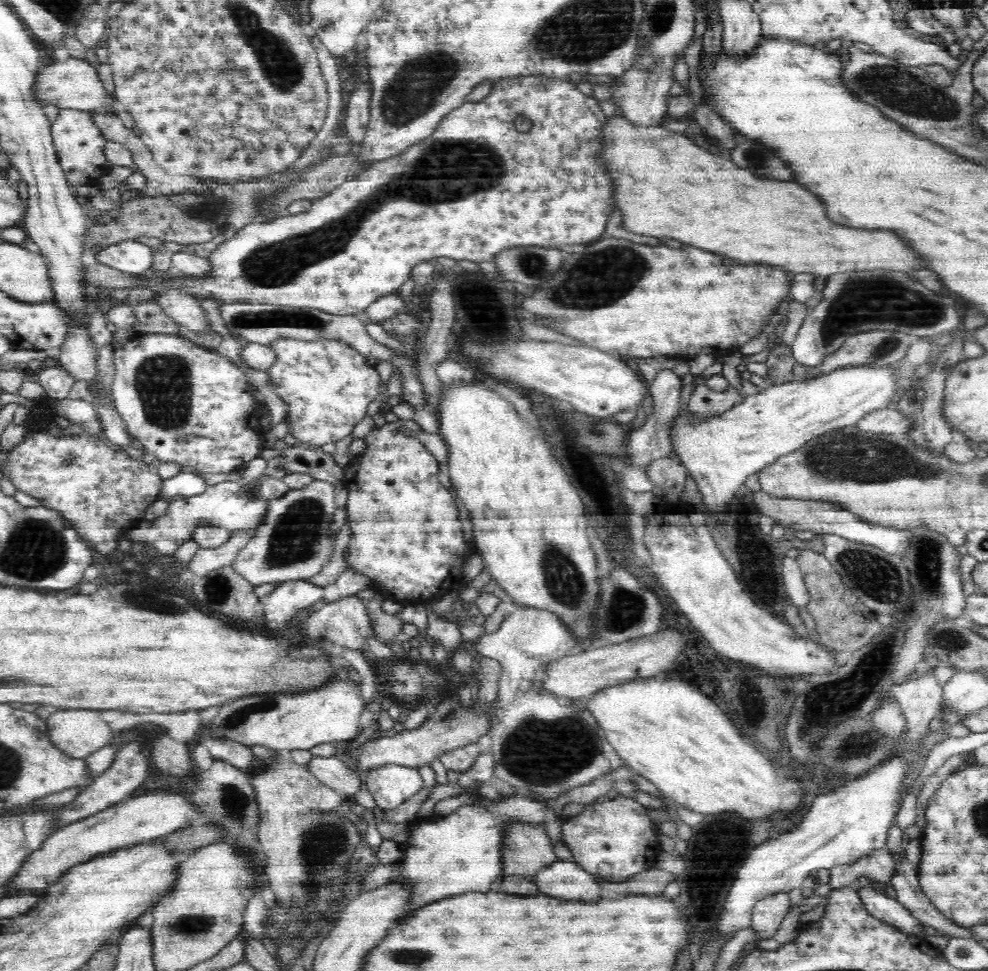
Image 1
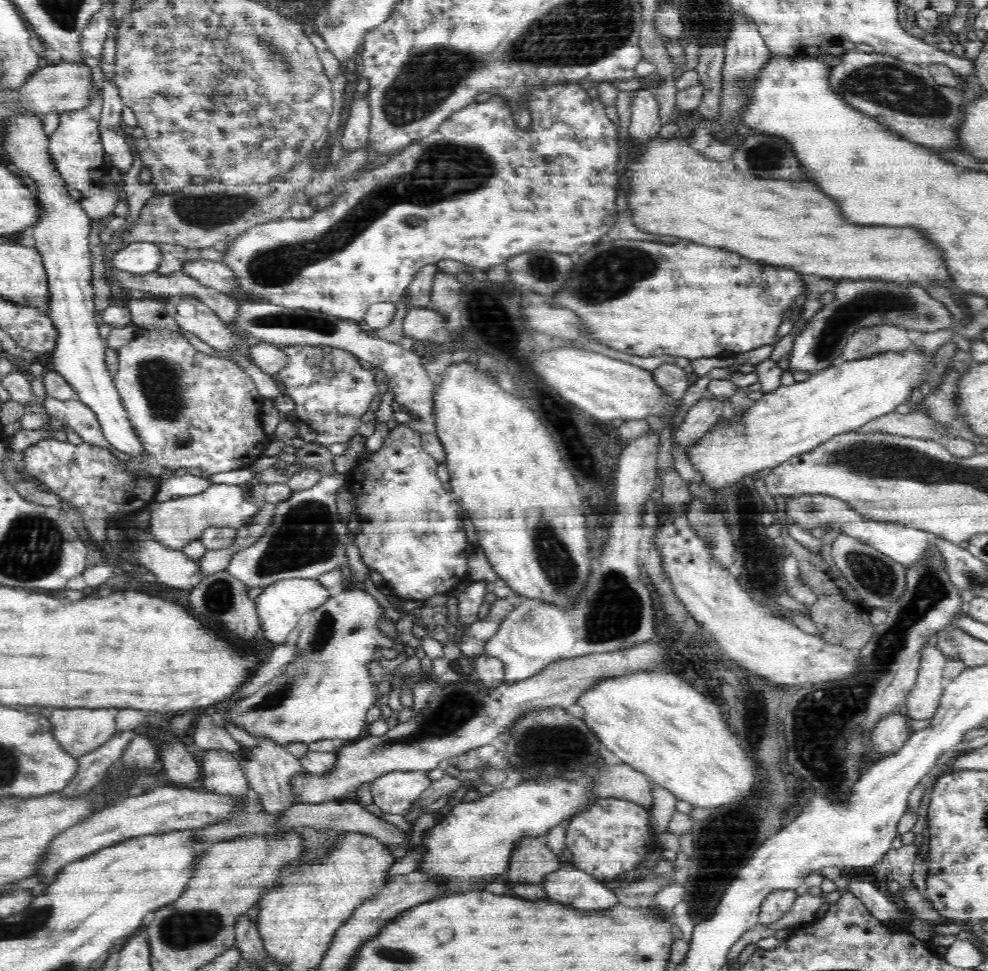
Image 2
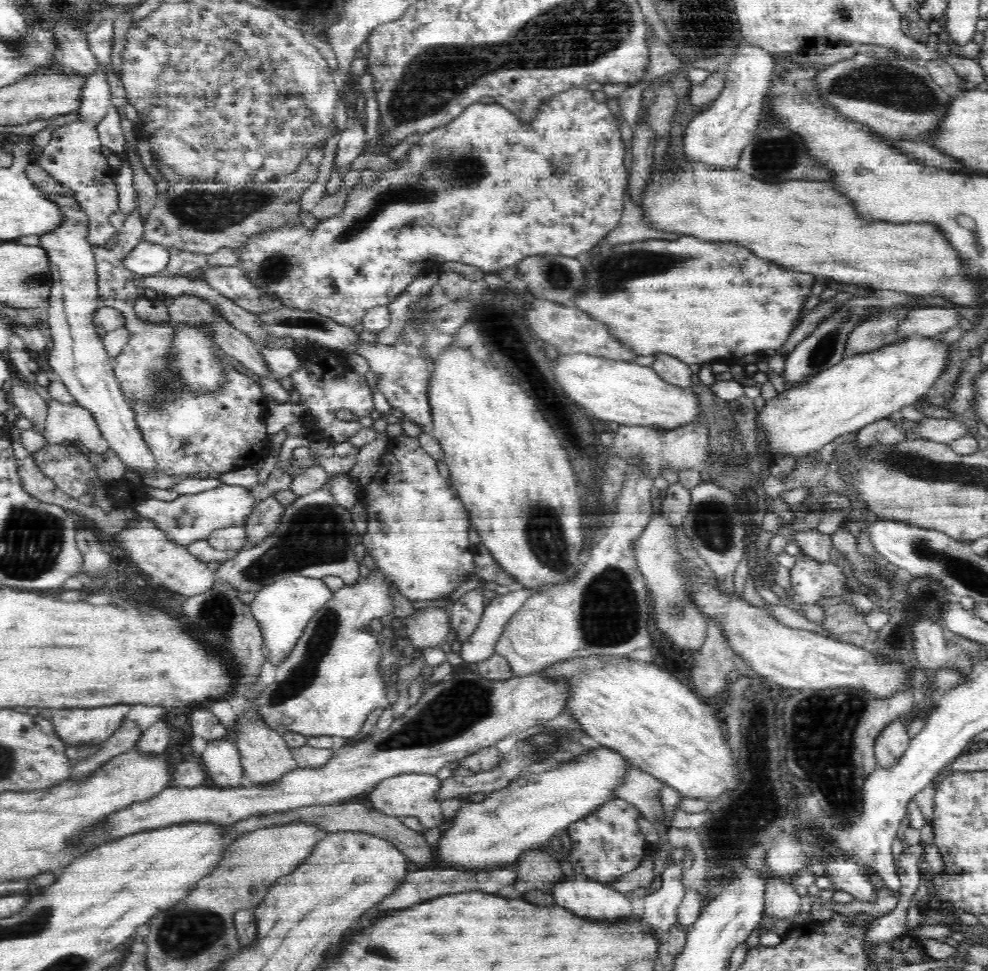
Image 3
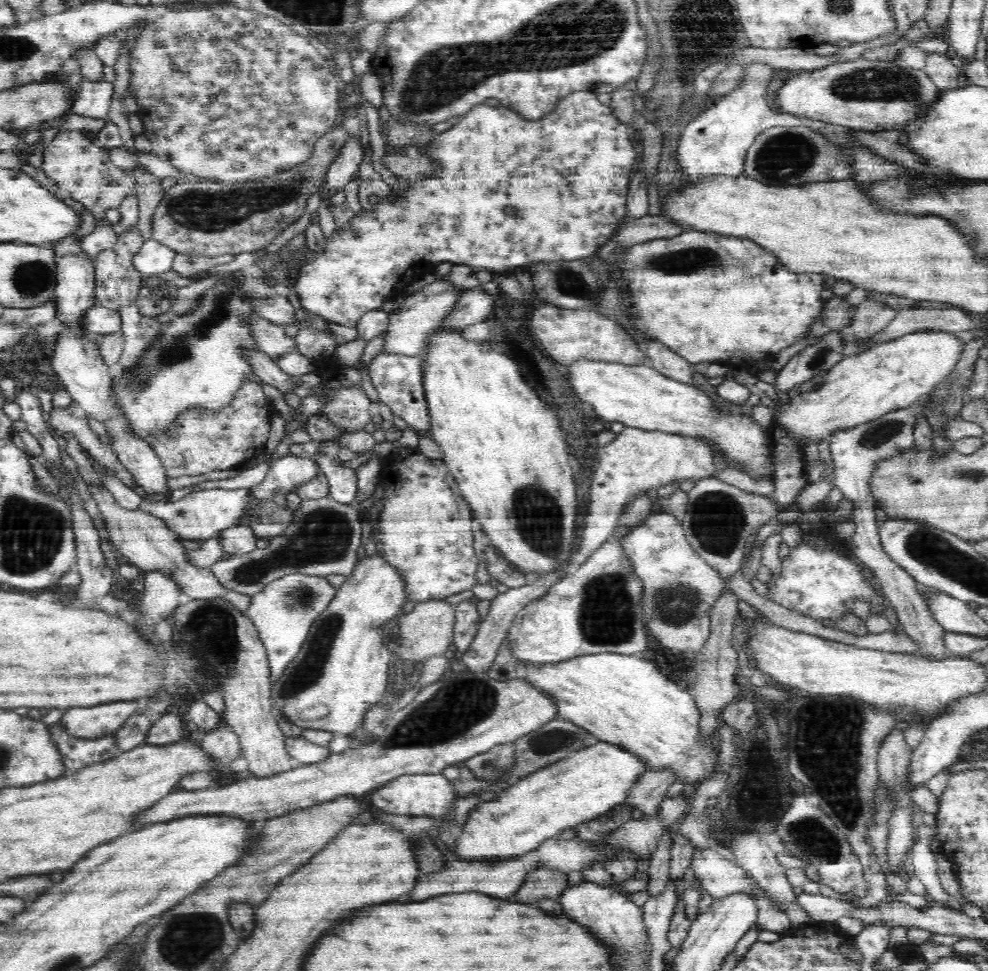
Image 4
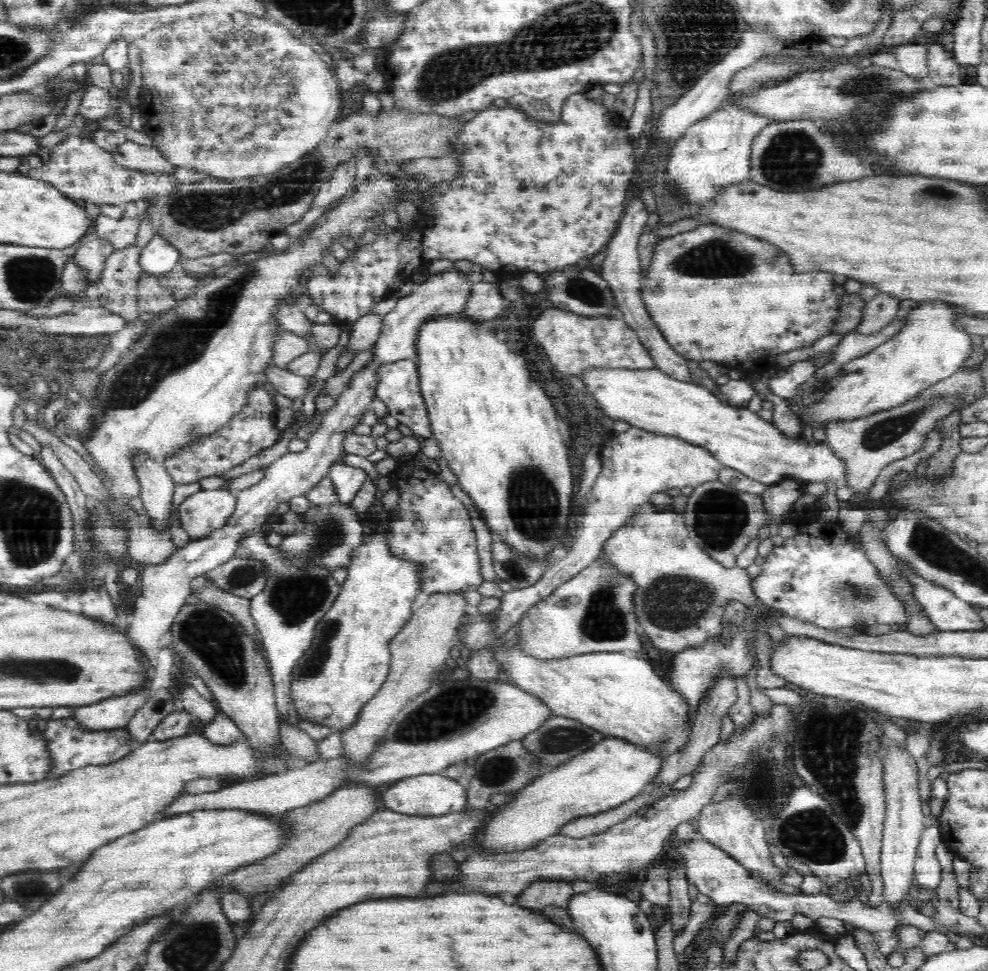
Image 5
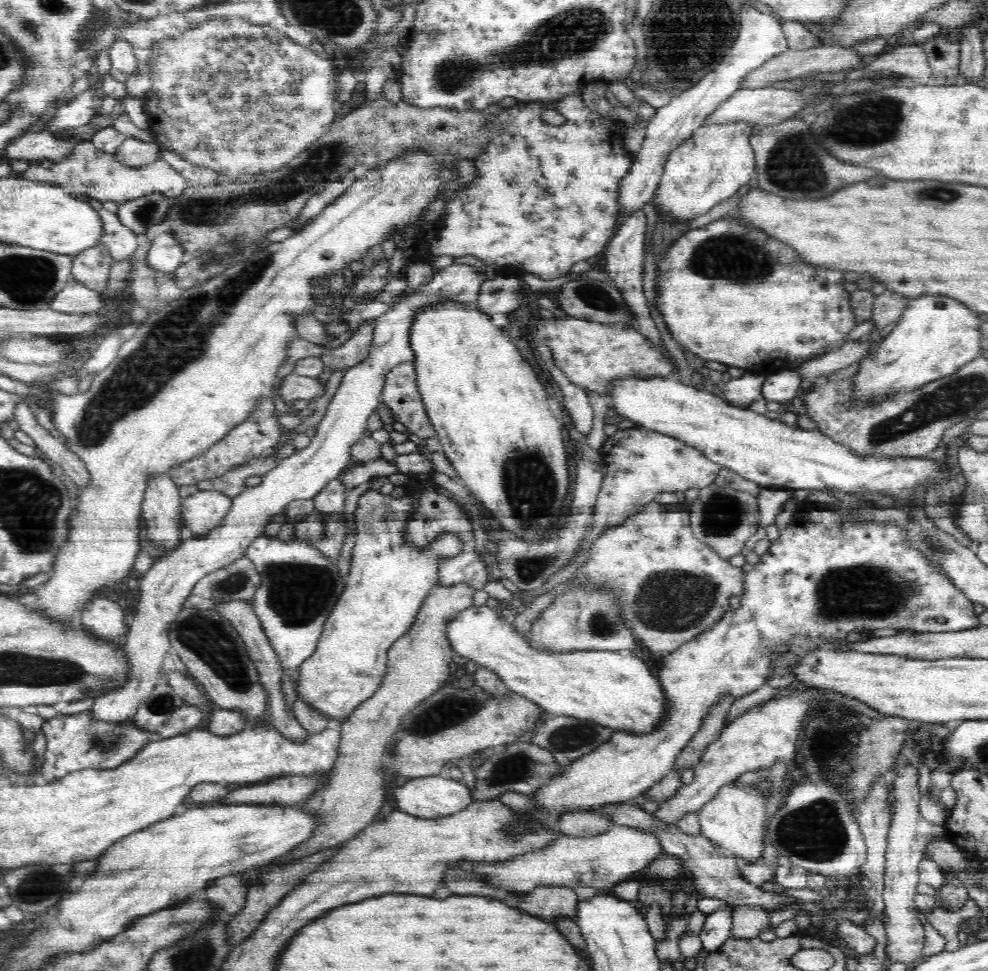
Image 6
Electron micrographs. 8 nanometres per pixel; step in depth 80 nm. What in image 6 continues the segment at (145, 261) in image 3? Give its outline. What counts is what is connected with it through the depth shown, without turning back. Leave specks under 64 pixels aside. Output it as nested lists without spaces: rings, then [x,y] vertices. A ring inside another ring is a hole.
[[[162,233],[151,242],[147,263],[156,271],[175,272],[187,259],[182,245],[170,233]]]

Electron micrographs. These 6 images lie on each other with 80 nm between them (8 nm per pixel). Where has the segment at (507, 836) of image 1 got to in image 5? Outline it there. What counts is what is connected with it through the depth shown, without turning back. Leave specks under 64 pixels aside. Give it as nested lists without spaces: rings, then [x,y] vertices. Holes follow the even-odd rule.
[[[540,878],[538,882],[532,882],[526,890],[520,893],[518,906],[526,906],[526,908],[557,906],[567,909],[573,894],[571,883],[564,879]]]

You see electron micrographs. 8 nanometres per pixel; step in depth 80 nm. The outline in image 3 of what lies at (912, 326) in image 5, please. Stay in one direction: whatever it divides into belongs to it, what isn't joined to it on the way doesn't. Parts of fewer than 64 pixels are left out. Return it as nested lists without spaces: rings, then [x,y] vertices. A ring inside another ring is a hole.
[[[906,336],[899,343],[883,346],[875,351],[855,354],[853,357],[842,359],[826,370],[822,369],[822,372],[815,374],[808,384],[789,388],[788,392],[780,394],[776,400],[768,400],[768,404],[765,404],[764,412],[758,416],[758,422],[768,434],[766,436],[768,446],[764,450],[768,452],[770,460],[786,455],[802,457],[812,450],[822,448],[824,444],[832,442],[837,436],[857,431],[878,419],[898,415],[903,406],[908,406],[923,398],[930,386],[942,374],[942,370],[946,370],[948,352],[950,352],[950,344],[940,343],[934,337]]]

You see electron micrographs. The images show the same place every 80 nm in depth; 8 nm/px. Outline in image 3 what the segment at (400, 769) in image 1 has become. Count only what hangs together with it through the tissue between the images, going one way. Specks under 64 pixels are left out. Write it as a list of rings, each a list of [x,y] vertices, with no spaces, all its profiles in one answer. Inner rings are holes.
[[[398,774],[390,778],[384,778],[378,782],[373,790],[369,791],[368,798],[372,802],[372,808],[388,816],[405,817],[416,816],[420,818],[422,826],[434,830],[444,822],[442,815],[442,801],[436,799],[436,792],[440,790],[442,780],[431,774]]]

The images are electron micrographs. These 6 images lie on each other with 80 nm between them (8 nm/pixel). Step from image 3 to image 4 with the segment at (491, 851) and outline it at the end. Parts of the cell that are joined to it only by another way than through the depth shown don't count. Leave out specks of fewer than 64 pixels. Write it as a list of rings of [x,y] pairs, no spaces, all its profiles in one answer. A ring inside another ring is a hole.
[[[599,741],[594,746],[573,753],[567,759],[522,777],[514,786],[508,785],[497,799],[480,802],[476,810],[470,812],[470,820],[458,838],[456,854],[468,861],[493,861],[497,858],[522,856],[536,850],[544,840],[554,839],[562,830],[592,820],[612,810],[614,806],[627,802],[628,792],[634,788],[636,780],[640,780],[640,774],[648,769],[638,757],[626,750]]]

